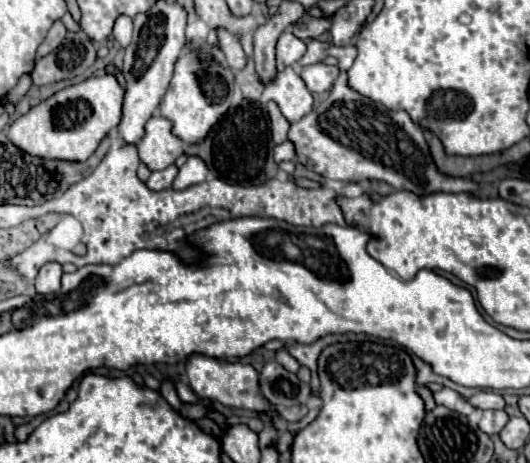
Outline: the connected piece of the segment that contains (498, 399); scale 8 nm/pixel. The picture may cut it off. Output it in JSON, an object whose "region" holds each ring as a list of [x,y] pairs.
{"region":[[[478,391],[468,401],[478,409],[504,409],[506,407],[504,397],[496,391]]]}

